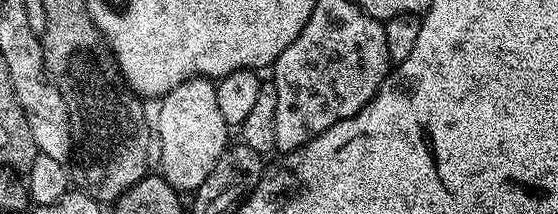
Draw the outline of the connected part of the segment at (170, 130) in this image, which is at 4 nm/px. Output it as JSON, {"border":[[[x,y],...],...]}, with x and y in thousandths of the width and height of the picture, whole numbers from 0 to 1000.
{"border":[[[366,360],[341,364],[285,472],[285,607],[280,621],[287,692],[280,710],[287,808],[299,860],[321,897],[346,897],[366,860],[373,804],[387,785],[387,748],[409,678],[409,593],[387,472],[387,397]]]}

